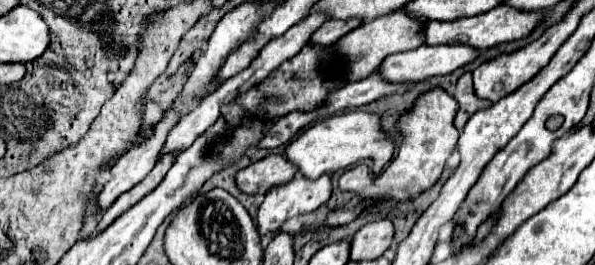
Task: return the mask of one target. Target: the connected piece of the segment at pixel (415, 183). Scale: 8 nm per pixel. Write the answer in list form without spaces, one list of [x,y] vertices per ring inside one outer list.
[[[432,88],[422,92],[414,106],[406,112],[400,114],[398,118],[398,128],[400,128],[400,146],[394,158],[388,162],[388,166],[380,174],[370,174],[368,166],[356,164],[350,170],[346,170],[340,180],[338,188],[342,192],[354,192],[362,200],[374,200],[374,198],[384,198],[384,200],[394,200],[394,202],[408,202],[422,192],[430,190],[442,170],[446,160],[456,148],[456,142],[460,138],[458,128],[454,126],[454,114],[458,112],[458,102],[444,90],[444,88]]]

